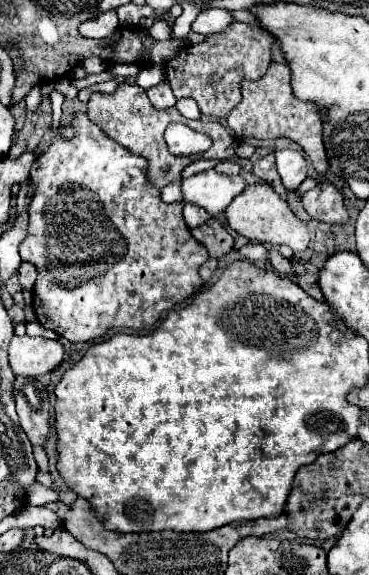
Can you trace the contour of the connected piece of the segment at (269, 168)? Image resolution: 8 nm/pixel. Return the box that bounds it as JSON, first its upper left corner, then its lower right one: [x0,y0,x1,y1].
[252,154,288,200]

